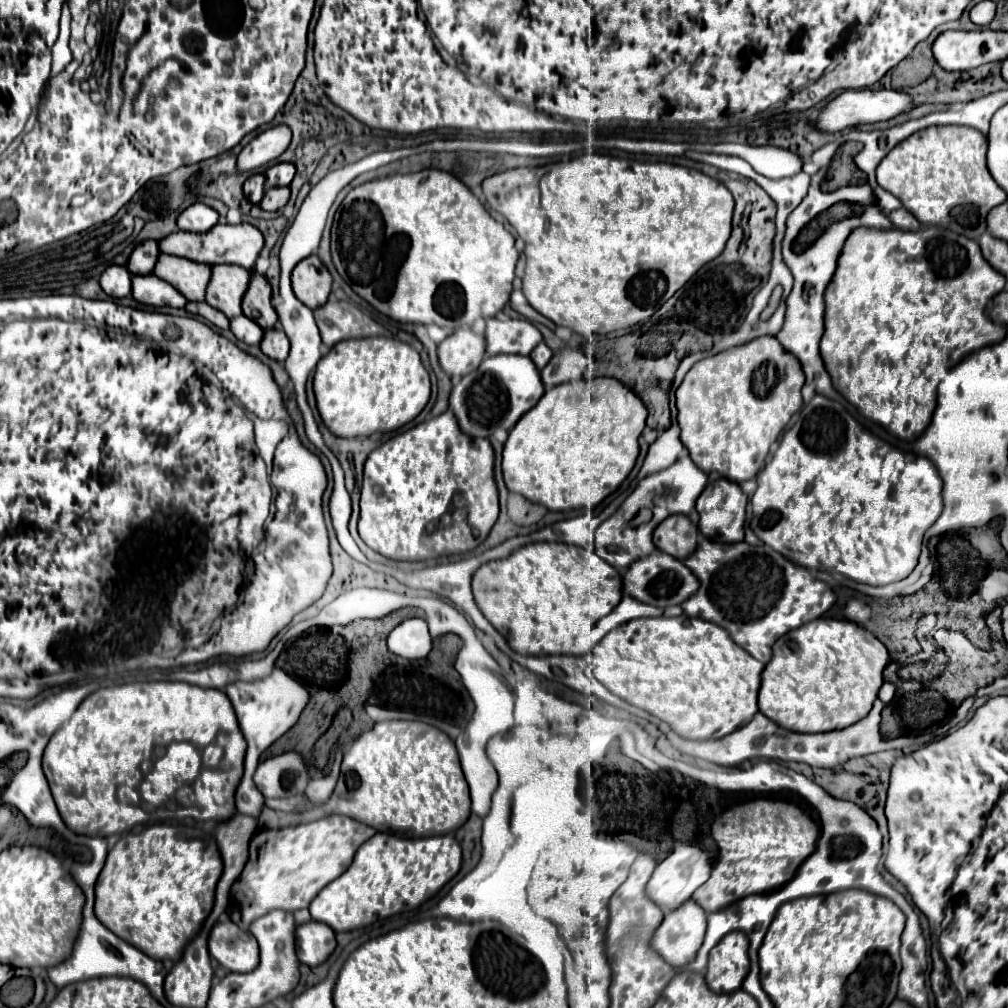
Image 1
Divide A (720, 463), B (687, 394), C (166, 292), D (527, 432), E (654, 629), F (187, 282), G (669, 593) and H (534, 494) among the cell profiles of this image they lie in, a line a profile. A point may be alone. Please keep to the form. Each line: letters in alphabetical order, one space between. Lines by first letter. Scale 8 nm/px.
A B
C
D H
E
F
G

